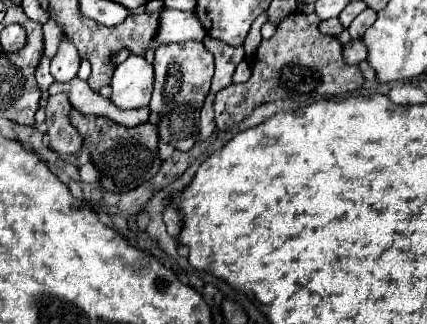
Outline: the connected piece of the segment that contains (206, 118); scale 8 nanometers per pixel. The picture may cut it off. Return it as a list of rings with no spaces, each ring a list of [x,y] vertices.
[[[211,90],[211,94],[207,96],[203,108],[201,108],[201,120],[199,120],[199,138],[207,140],[213,130],[215,130],[215,120],[213,120],[213,96],[215,92]]]

